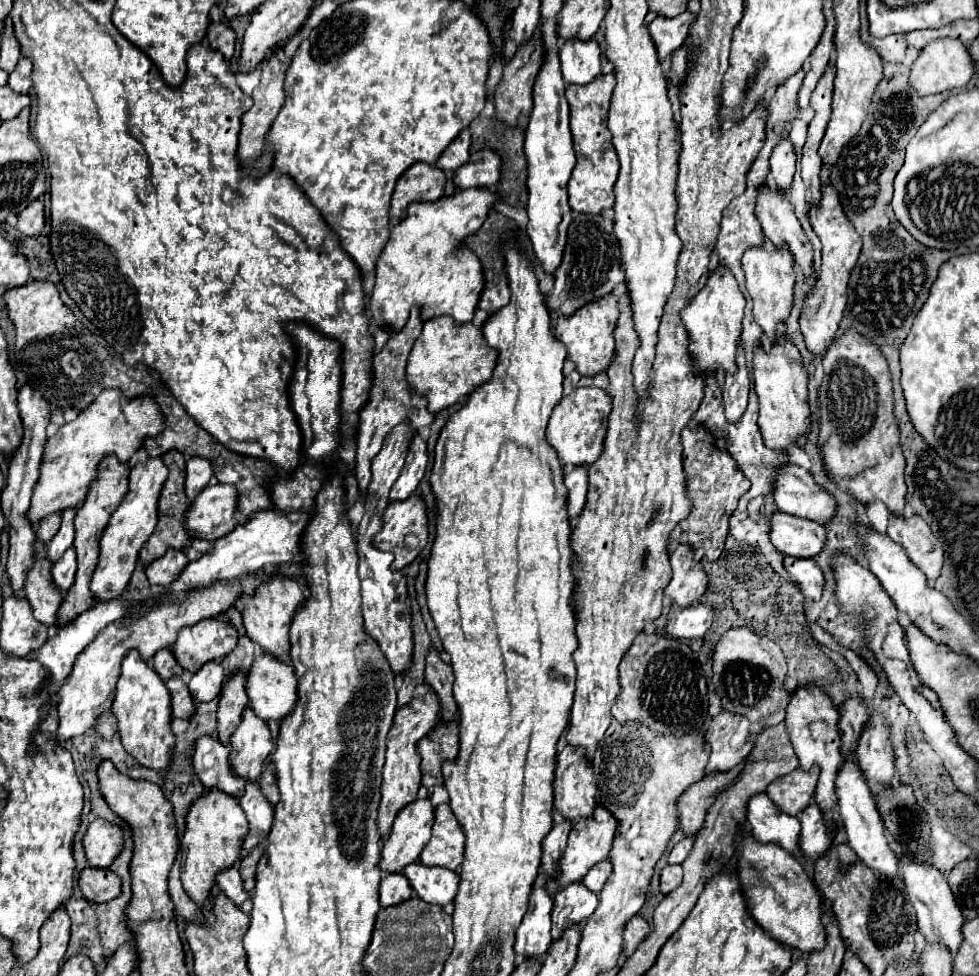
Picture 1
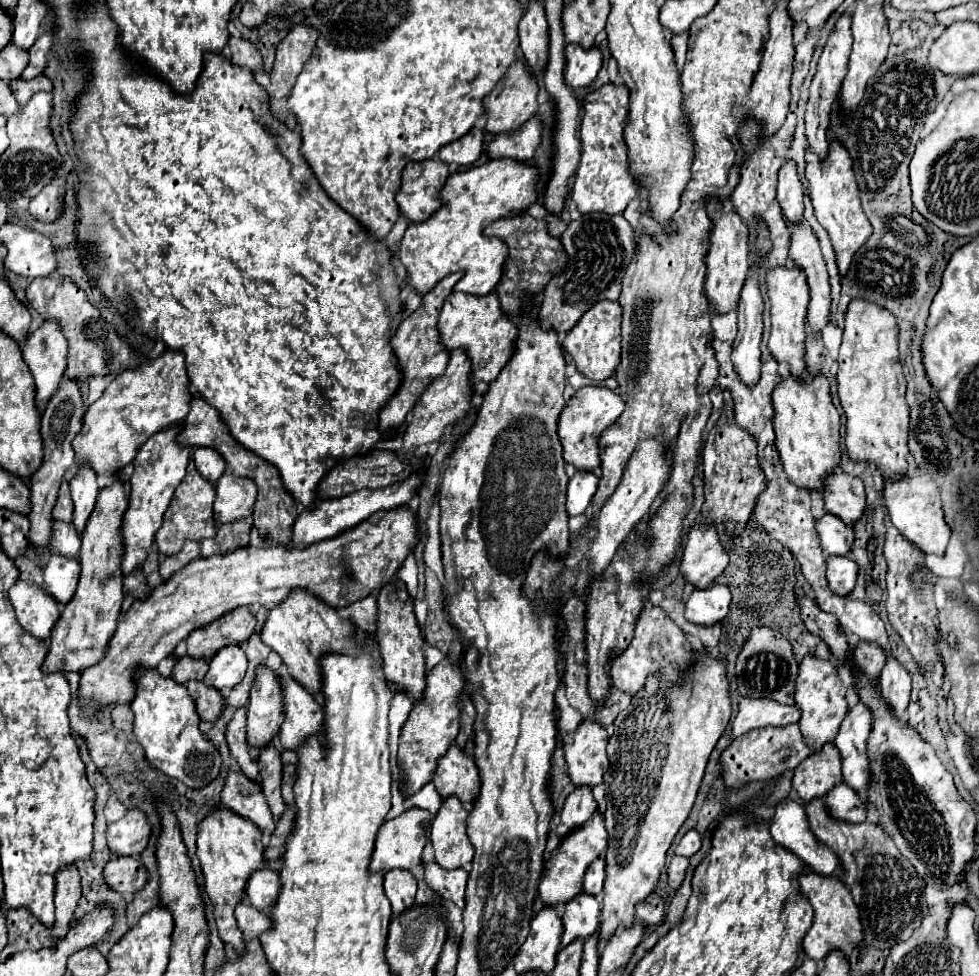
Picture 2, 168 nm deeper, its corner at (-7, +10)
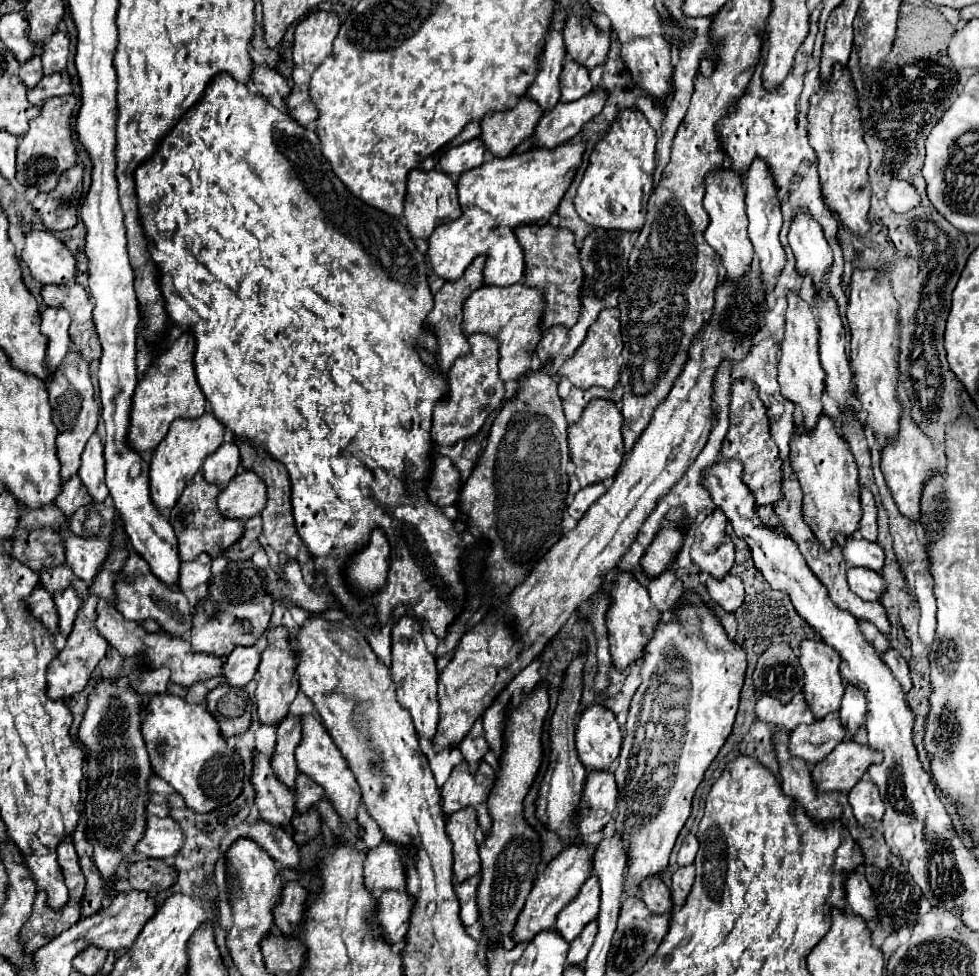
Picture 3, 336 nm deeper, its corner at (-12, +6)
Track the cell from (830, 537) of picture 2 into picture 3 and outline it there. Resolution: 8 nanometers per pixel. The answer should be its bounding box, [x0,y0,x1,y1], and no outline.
[842,537,886,573]

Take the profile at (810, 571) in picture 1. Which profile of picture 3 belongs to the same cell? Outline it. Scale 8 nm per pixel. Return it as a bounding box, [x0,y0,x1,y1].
[848,567,886,601]

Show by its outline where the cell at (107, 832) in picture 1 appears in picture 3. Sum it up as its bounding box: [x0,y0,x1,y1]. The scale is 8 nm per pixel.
[136,817,184,859]

